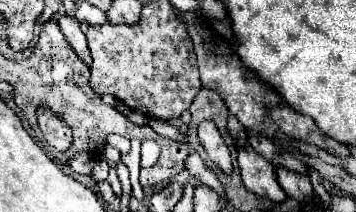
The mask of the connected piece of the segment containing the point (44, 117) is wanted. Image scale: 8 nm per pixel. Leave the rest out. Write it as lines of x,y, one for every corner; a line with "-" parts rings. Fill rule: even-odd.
39,106
37,120
39,120
39,130
49,146
57,150
67,150
71,146
71,128
63,122
63,118
51,114
47,106

